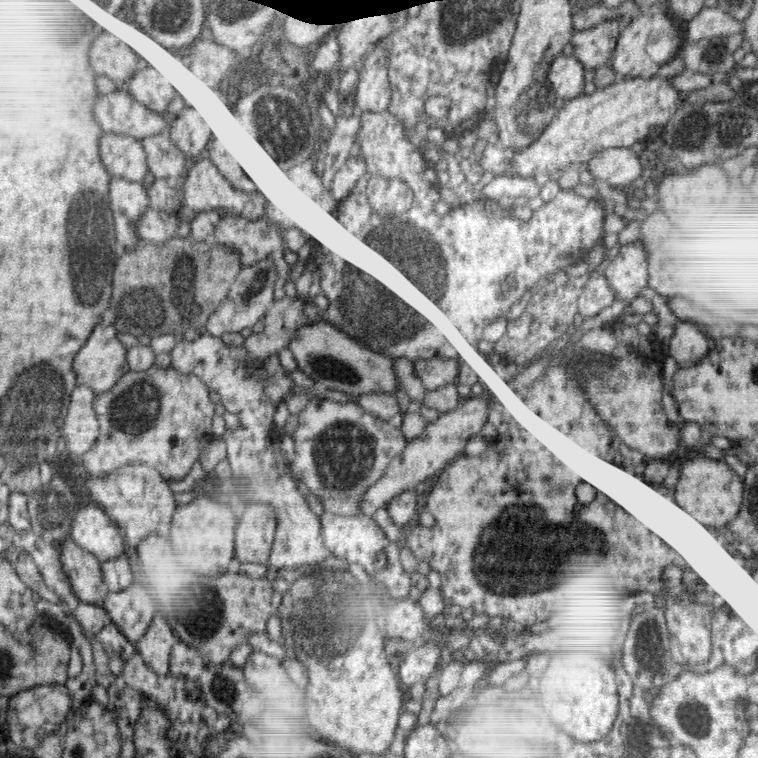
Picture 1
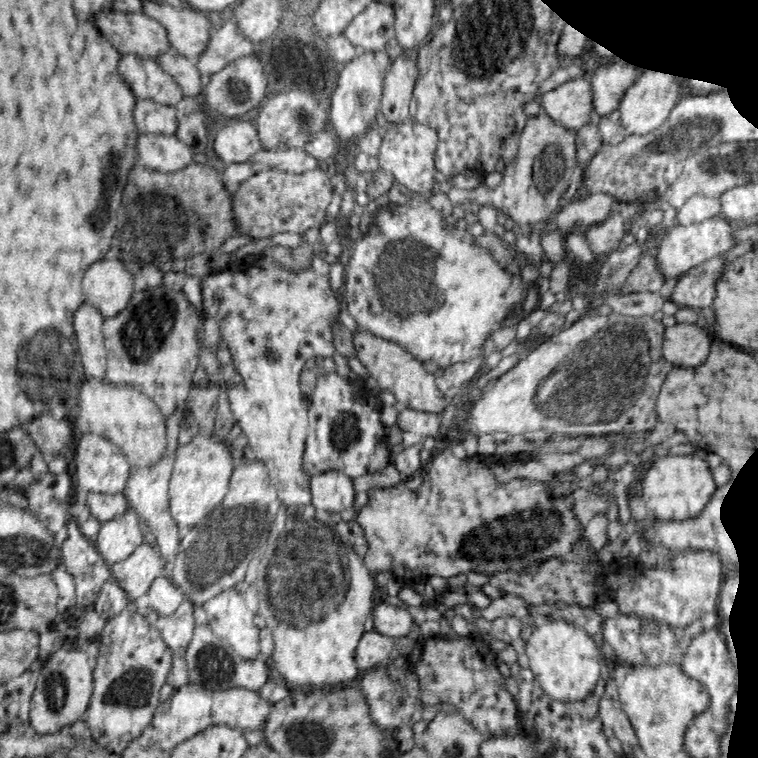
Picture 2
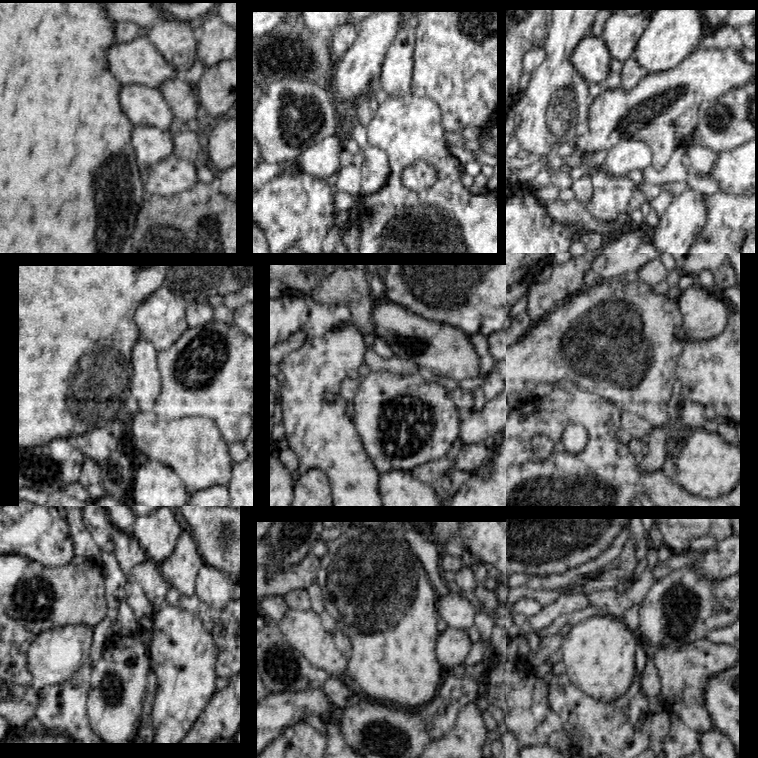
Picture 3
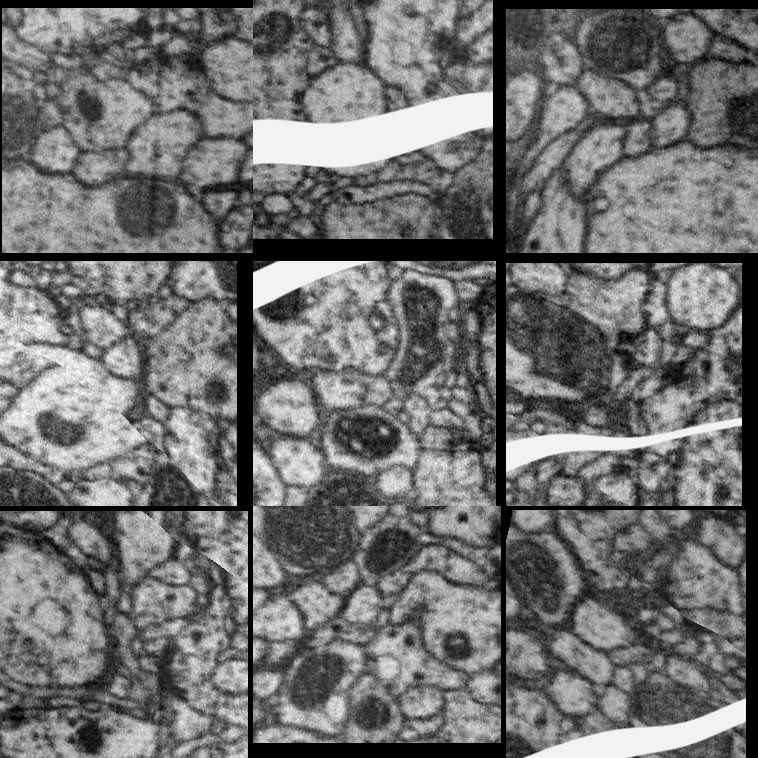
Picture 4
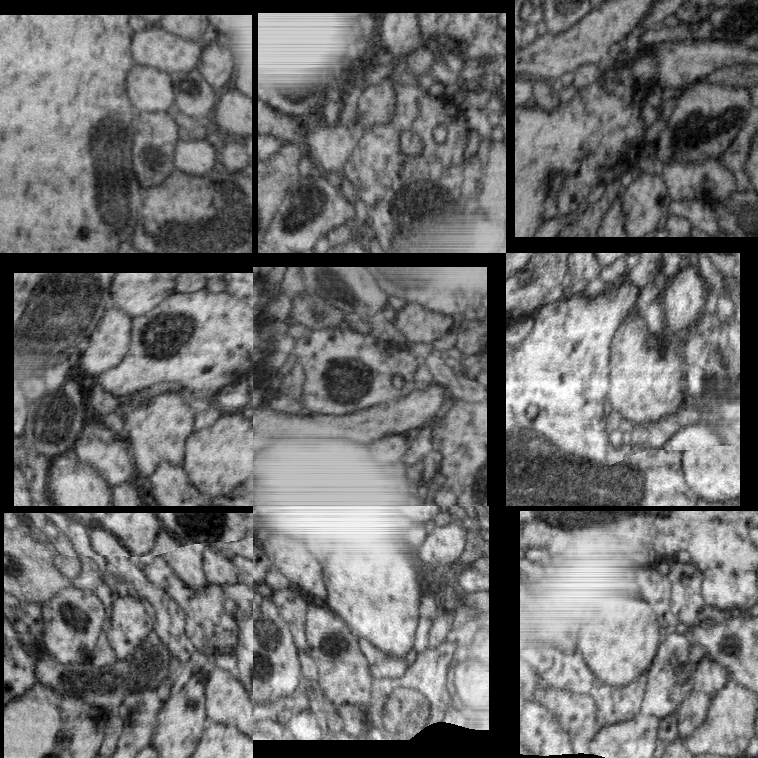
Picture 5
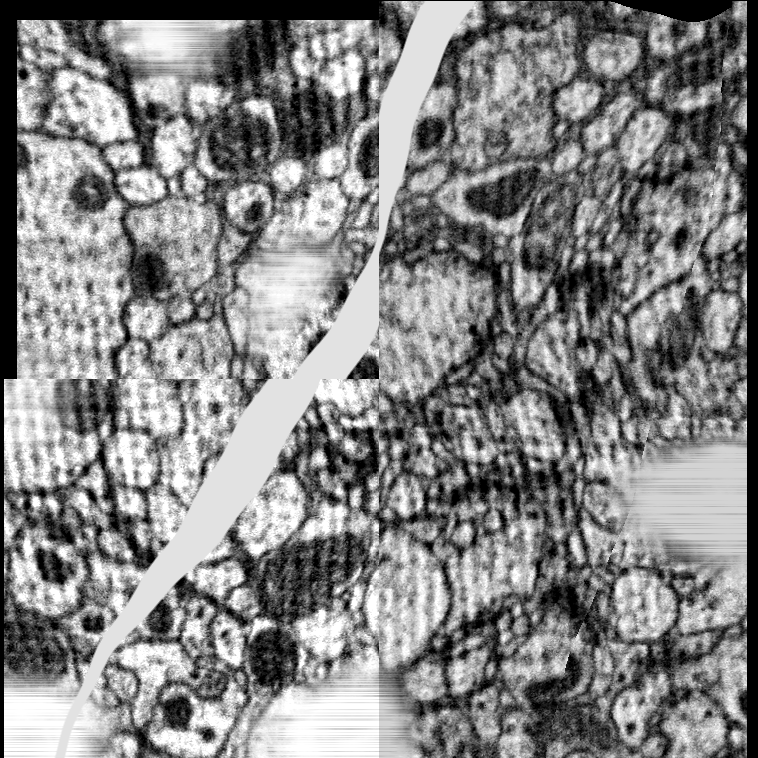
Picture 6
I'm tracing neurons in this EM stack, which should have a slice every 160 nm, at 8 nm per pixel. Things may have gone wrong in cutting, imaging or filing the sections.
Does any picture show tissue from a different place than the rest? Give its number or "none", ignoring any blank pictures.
none

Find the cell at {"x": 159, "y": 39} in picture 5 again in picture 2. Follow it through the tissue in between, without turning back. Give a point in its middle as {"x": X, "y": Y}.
{"x": 131, "y": 34}

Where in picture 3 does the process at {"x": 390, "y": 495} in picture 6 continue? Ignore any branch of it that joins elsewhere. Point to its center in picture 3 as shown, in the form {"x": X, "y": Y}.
{"x": 401, "y": 494}

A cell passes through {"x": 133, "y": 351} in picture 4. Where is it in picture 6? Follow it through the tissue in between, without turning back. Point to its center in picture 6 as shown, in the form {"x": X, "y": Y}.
{"x": 424, "y": 682}

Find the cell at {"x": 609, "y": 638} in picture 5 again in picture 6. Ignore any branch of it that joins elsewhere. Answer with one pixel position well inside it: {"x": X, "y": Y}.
{"x": 642, "y": 608}

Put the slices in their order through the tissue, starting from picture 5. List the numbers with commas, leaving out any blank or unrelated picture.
5, 1, 3, 2, 4, 6

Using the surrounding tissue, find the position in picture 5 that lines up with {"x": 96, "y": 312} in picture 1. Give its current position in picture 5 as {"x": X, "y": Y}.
{"x": 120, "y": 231}

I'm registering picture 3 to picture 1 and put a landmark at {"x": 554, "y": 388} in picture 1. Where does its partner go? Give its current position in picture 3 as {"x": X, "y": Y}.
{"x": 568, "y": 359}

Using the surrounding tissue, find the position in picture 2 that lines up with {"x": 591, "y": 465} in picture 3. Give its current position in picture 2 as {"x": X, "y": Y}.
{"x": 549, "y": 496}

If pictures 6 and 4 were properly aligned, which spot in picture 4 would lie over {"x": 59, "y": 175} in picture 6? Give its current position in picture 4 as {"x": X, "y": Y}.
{"x": 645, "y": 211}

